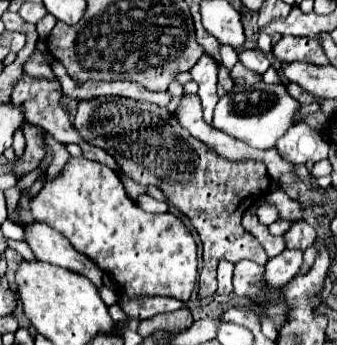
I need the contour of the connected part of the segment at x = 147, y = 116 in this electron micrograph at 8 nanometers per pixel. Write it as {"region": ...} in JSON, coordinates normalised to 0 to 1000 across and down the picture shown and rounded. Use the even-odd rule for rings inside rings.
{"region":[[[288,281],[276,293],[234,293],[228,328],[223,328],[223,374],[234,380],[246,409],[312,432],[389,519],[401,519],[418,536],[466,536],[490,559],[496,583],[567,635],[567,652],[585,664],[602,704],[591,861],[614,861],[644,843],[638,797],[644,797],[644,762],[656,751],[685,762],[739,751],[769,768],[786,768],[786,757],[798,751],[786,722],[715,652],[715,629],[727,623],[727,612],[769,577],[769,565],[780,571],[804,536],[786,478],[774,478],[769,467],[685,472],[685,467],[656,467],[650,455],[632,455],[632,443],[620,443],[620,432],[608,432],[596,409],[573,403],[555,374],[537,374],[537,362],[507,339],[507,328],[490,310],[472,310],[460,299],[418,299],[395,287],[365,287],[365,281]]]}

